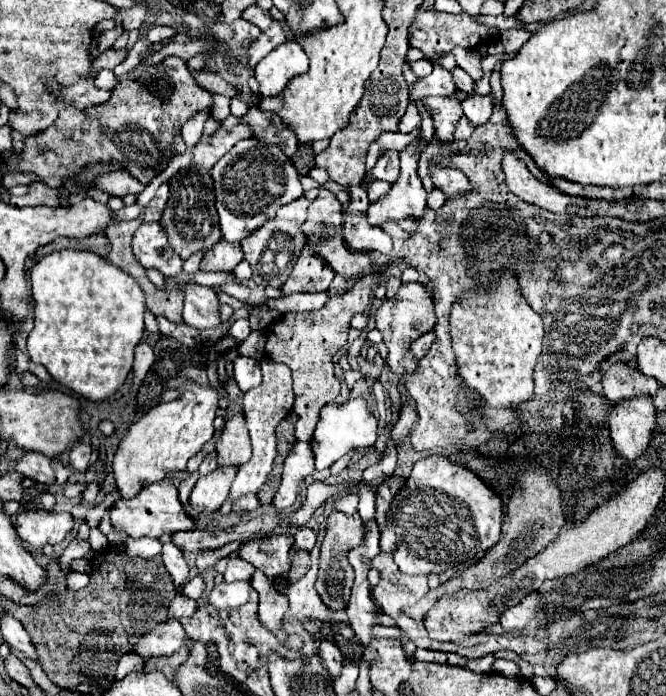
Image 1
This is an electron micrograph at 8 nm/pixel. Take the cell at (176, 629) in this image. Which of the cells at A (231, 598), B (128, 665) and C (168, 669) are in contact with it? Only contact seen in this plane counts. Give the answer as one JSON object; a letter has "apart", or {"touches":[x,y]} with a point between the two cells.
{"A":"apart","B":{"touches":[139,654]},"C":{"touches":[166,654]}}

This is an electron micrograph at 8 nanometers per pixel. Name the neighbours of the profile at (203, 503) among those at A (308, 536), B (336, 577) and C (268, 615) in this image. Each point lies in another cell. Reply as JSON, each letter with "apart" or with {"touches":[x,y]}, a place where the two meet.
{"A":"apart","B":"apart","C":"apart"}

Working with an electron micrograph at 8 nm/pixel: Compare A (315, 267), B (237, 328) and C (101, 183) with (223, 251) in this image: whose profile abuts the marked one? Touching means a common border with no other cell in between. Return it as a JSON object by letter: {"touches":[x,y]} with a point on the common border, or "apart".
{"A":"apart","B":"apart","C":"apart"}

